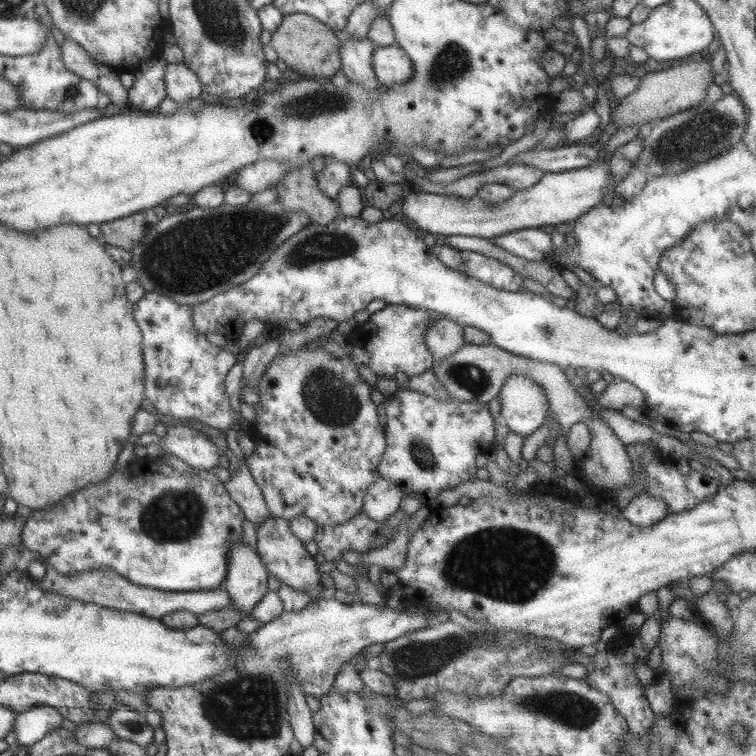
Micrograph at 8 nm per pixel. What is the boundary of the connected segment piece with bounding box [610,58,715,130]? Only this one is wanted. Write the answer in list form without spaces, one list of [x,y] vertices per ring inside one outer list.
[[[711,58],[708,62],[690,62],[682,66],[670,66],[666,70],[649,72],[641,79],[639,87],[628,96],[613,102],[610,123],[617,130],[634,126],[643,126],[650,121],[658,121],[673,114],[692,108],[707,98],[707,88],[714,84],[714,75],[711,72]]]

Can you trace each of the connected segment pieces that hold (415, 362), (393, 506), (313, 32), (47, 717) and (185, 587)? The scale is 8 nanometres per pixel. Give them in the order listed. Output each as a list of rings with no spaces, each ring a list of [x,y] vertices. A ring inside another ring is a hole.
[[[392,304],[386,305],[382,310],[371,314],[369,321],[371,325],[371,335],[368,335],[366,350],[364,352],[350,352],[349,362],[354,366],[367,366],[370,370],[373,370],[377,376],[383,376],[384,378],[395,379],[396,372],[405,372],[408,376],[414,376],[422,374],[429,370],[435,360],[433,354],[429,352],[426,343],[424,342],[425,328],[434,320],[441,319],[444,316],[430,312],[429,310],[414,310],[410,306],[405,304]]]
[[[380,476],[369,486],[363,498],[363,511],[372,520],[378,522],[387,520],[389,516],[400,510],[400,503],[404,496],[405,493],[397,484]]]
[[[304,13],[283,15],[281,25],[271,33],[270,45],[277,52],[279,62],[292,68],[299,76],[332,78],[341,69],[342,41],[329,26]]]
[[[38,705],[17,714],[14,729],[17,744],[32,746],[62,726],[63,716],[57,708]]]
[[[169,466],[164,472],[132,476],[116,472],[99,483],[65,496],[45,510],[35,510],[21,532],[21,542],[43,557],[56,572],[64,576],[87,570],[113,568],[132,584],[171,592],[218,590],[227,573],[227,552],[234,541],[242,541],[242,509],[232,500],[211,471],[183,473]]]

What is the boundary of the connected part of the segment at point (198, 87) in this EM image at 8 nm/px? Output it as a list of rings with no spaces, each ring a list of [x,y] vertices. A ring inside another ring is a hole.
[[[168,63],[165,70],[167,96],[180,106],[198,98],[203,91],[202,83],[196,73],[182,63]]]

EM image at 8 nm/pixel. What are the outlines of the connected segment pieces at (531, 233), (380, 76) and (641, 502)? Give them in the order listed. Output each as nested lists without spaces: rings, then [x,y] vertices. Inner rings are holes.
[[[540,228],[512,231],[492,239],[491,242],[511,254],[530,261],[539,260],[545,254],[549,254],[552,248],[550,233]]]
[[[397,43],[377,46],[373,52],[372,66],[379,84],[388,87],[394,83],[403,83],[413,75],[412,61]]]
[[[645,491],[635,496],[628,506],[619,512],[636,526],[652,526],[668,514],[665,502]]]

